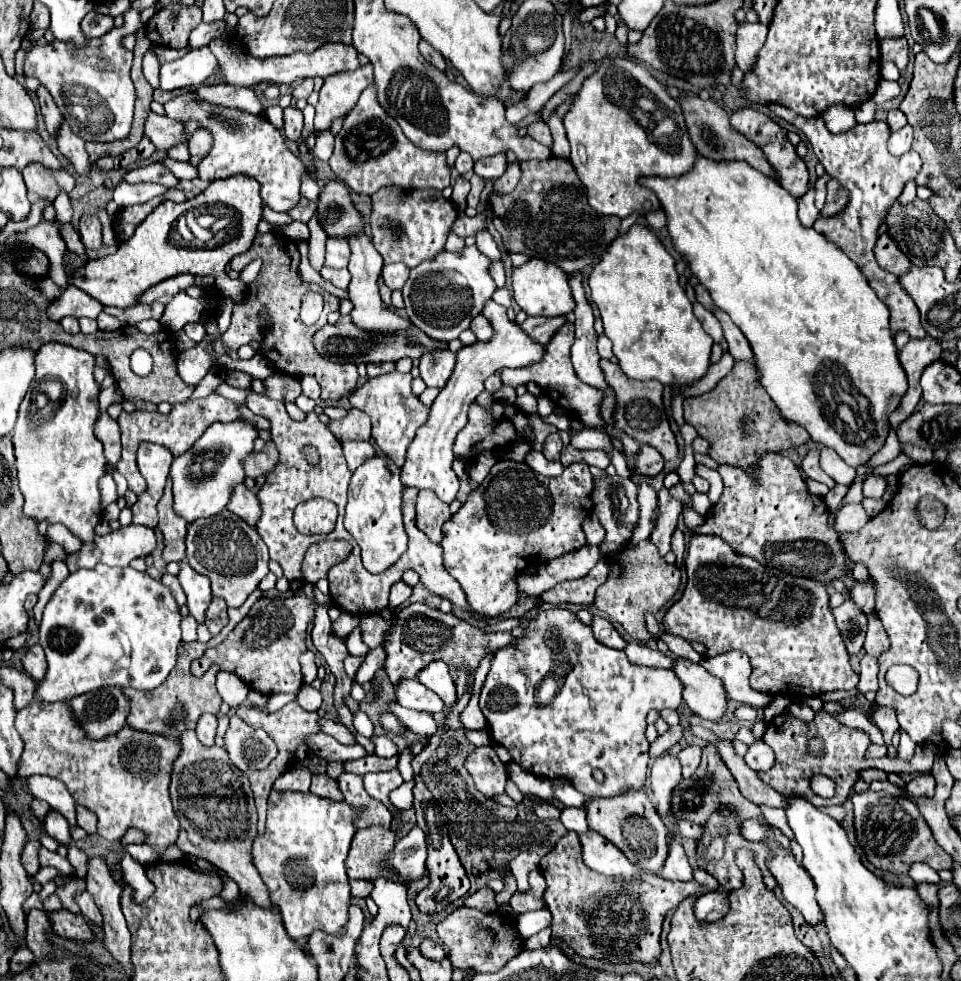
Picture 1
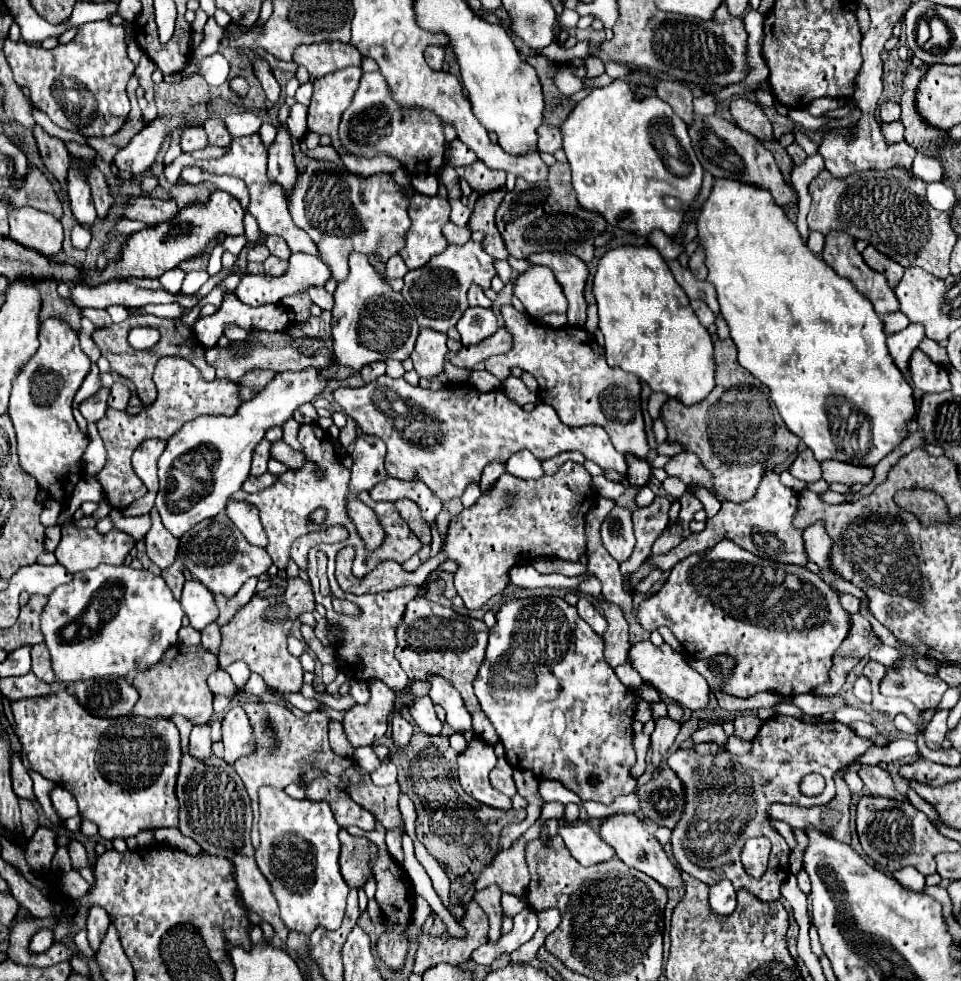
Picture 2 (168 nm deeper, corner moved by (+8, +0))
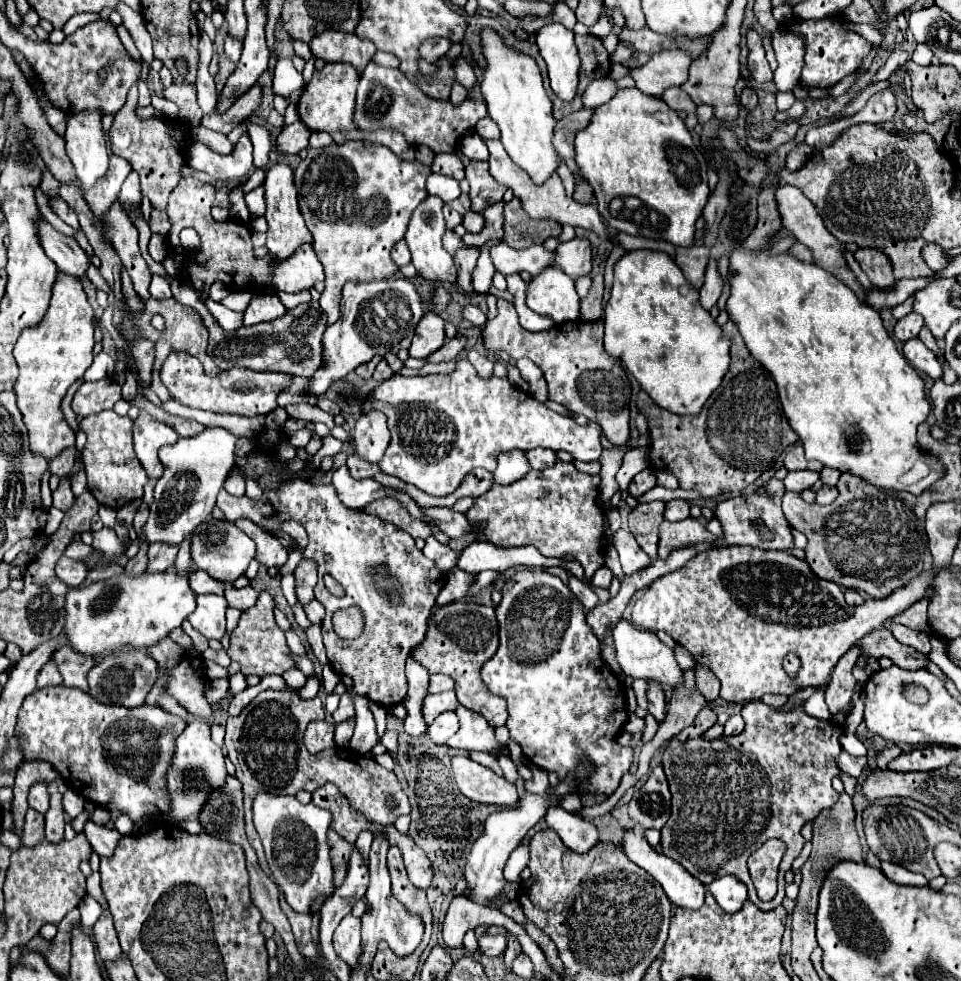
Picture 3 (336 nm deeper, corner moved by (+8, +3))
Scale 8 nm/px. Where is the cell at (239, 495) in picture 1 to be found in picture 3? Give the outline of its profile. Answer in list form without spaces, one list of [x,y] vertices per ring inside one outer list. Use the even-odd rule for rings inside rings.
[[[244,517],[236,519],[236,527],[256,543],[256,551],[258,551],[256,559],[260,563],[268,567],[282,567],[286,563],[288,549],[284,549],[278,539],[274,539],[272,535],[268,535],[266,531],[262,531],[258,525],[254,525],[250,519],[244,519]]]

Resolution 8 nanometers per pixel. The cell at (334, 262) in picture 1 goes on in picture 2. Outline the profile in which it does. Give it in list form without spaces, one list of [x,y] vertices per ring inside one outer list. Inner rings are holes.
[[[252,134],[252,136],[234,138],[230,142],[230,146],[228,146],[228,152],[222,158],[216,158],[216,160],[200,160],[198,164],[200,164],[200,168],[204,168],[210,174],[234,174],[236,178],[242,178],[246,182],[248,190],[250,190],[250,208],[248,208],[248,212],[256,218],[260,230],[267,235],[277,234],[278,236],[282,236],[288,246],[290,246],[292,252],[306,252],[306,254],[318,256],[316,244],[290,218],[288,200],[284,196],[284,190],[278,184],[274,184],[274,182],[268,180],[268,176],[266,176],[266,154],[268,154],[268,150],[264,148],[260,136],[258,134]]]

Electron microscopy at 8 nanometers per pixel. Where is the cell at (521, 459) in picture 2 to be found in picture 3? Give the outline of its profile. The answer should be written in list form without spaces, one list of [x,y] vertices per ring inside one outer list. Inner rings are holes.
[[[512,449],[512,451],[502,453],[502,457],[498,457],[494,481],[498,485],[510,485],[510,483],[522,479],[524,475],[528,475],[532,471],[532,465],[526,459],[528,459],[526,451],[522,451],[522,449]]]

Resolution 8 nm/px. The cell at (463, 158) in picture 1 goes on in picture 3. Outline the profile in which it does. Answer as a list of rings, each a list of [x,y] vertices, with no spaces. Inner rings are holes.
[[[468,131],[462,135],[460,139],[460,153],[466,159],[478,159],[478,161],[486,161],[488,153],[486,153],[486,145],[482,141],[482,137],[476,131]]]

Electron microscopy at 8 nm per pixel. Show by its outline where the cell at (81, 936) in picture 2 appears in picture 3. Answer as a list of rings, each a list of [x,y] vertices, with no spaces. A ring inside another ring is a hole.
[[[86,895],[86,897],[80,901],[78,909],[80,909],[80,915],[82,915],[82,927],[84,927],[84,929],[92,929],[94,923],[98,921],[100,913],[102,913],[100,903],[98,903],[94,897]]]

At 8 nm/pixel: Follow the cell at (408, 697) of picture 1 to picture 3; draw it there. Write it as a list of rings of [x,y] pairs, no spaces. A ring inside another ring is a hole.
[[[444,711],[426,729],[426,735],[434,743],[446,743],[458,731],[458,719],[454,711]]]

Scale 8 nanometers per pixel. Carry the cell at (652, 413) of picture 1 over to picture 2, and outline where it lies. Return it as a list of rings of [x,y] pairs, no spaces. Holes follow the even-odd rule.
[[[512,304],[500,308],[504,328],[514,338],[514,346],[506,354],[490,356],[484,364],[498,380],[510,374],[510,368],[522,368],[538,380],[538,398],[550,404],[560,420],[570,426],[598,424],[602,426],[618,452],[632,452],[640,458],[648,454],[644,420],[640,408],[640,380],[634,374],[610,368],[604,358],[604,348],[586,328],[552,328],[536,322],[528,314],[518,312]]]

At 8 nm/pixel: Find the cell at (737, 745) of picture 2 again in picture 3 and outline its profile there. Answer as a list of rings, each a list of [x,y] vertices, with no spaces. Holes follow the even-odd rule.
[[[732,715],[724,725],[724,735],[740,735],[744,731],[742,715]]]

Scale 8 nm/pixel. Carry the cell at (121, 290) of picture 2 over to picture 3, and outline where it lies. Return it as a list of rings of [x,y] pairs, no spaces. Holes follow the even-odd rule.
[[[164,277],[152,279],[152,283],[150,283],[150,295],[152,295],[154,299],[160,299],[160,301],[170,299],[170,297],[172,297],[172,293],[170,293],[170,281],[164,279]]]

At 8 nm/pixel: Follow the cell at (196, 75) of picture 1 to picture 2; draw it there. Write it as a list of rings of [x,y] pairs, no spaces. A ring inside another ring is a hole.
[[[216,52],[208,58],[204,58],[202,62],[196,62],[194,58],[190,58],[186,68],[180,72],[180,76],[188,78],[188,76],[194,76],[194,74],[202,74],[210,86],[220,86],[228,80],[228,72],[230,72],[228,60],[220,52]]]

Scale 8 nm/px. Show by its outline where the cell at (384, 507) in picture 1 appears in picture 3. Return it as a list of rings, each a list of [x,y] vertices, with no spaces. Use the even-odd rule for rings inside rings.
[[[366,413],[356,421],[354,427],[354,447],[356,455],[364,461],[378,463],[390,443],[390,431],[386,427],[384,413]]]

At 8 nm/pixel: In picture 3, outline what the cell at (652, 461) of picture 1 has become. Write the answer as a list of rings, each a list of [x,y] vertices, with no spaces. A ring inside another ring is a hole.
[[[644,469],[644,471],[640,471],[640,473],[632,479],[632,483],[630,483],[630,487],[628,487],[628,493],[630,493],[632,497],[640,497],[642,493],[650,491],[652,487],[656,487],[656,475],[654,475],[654,471]]]

